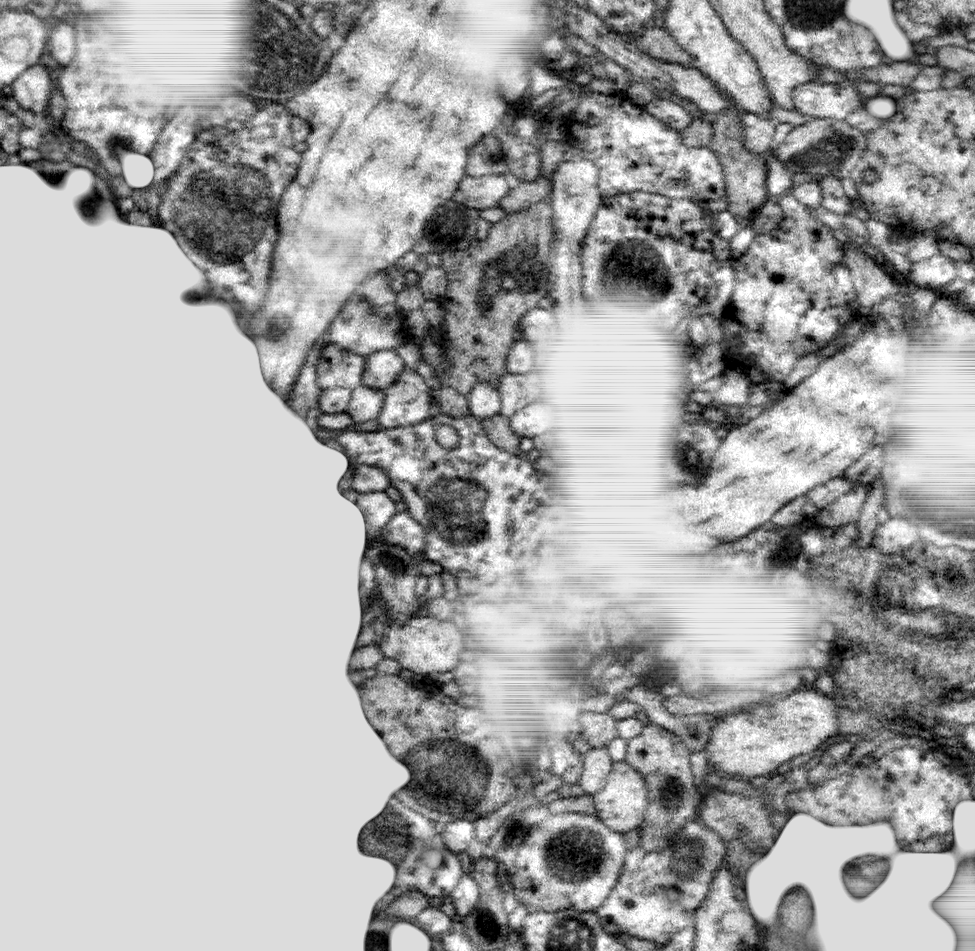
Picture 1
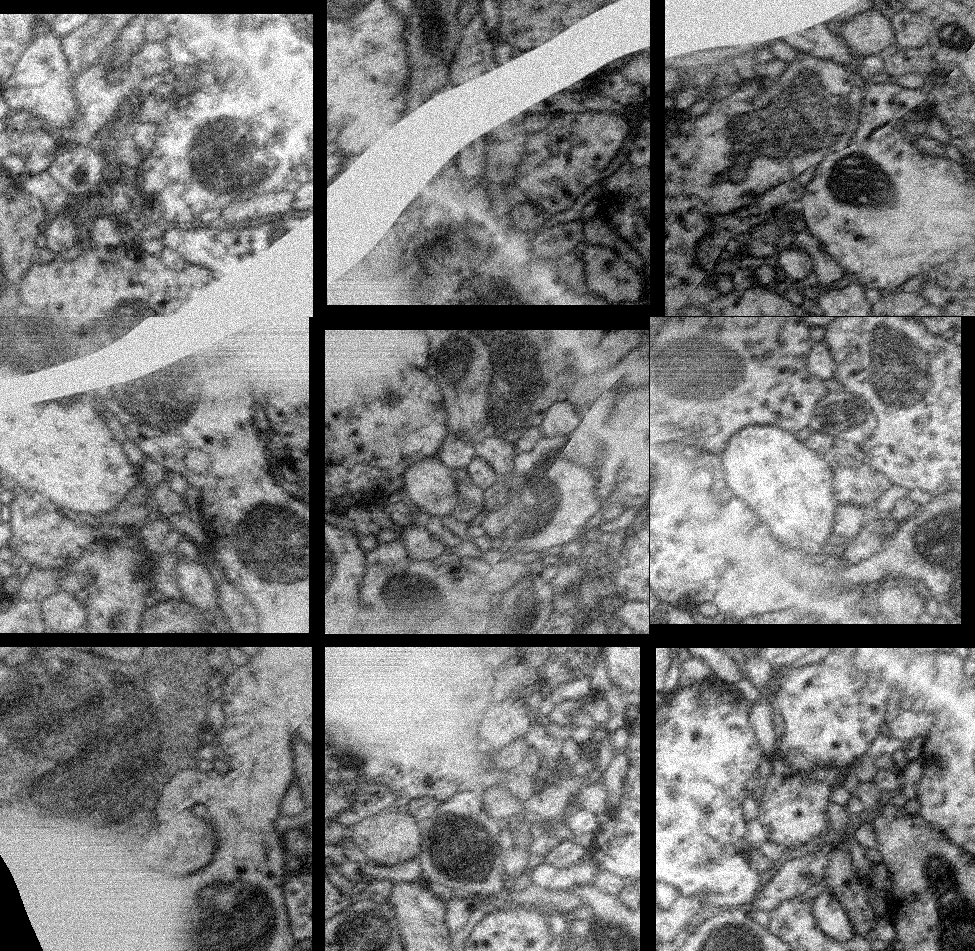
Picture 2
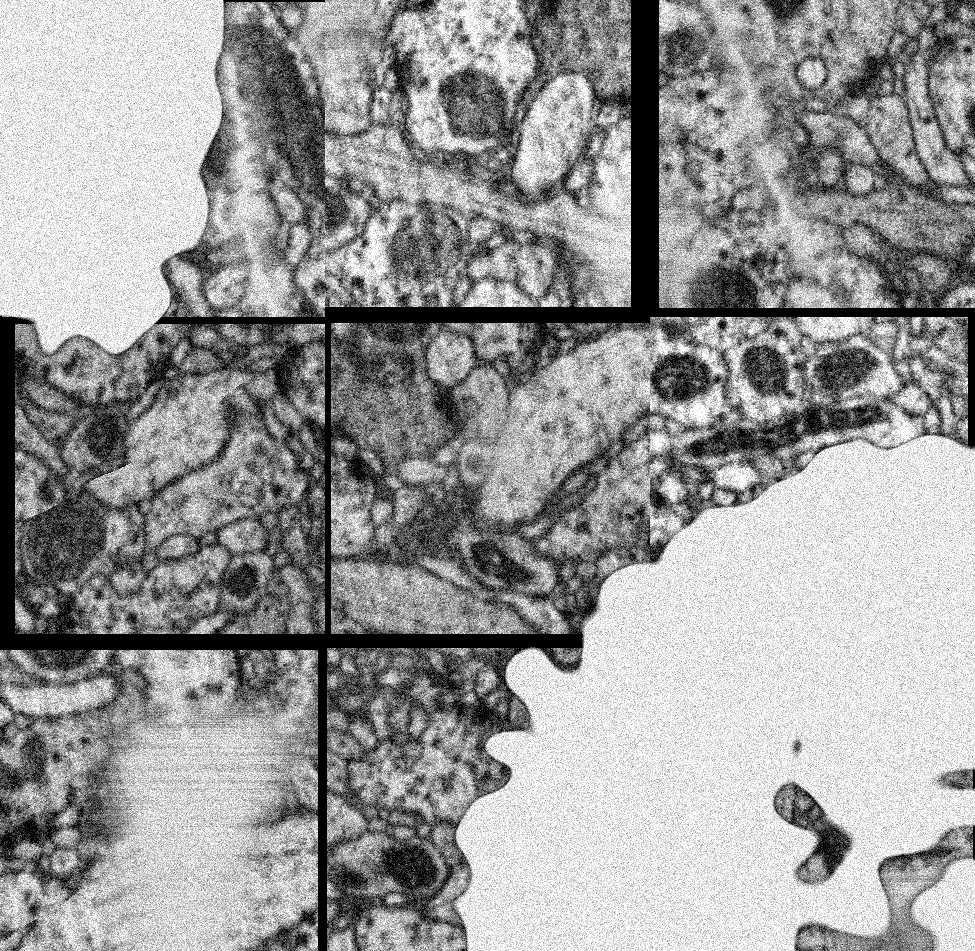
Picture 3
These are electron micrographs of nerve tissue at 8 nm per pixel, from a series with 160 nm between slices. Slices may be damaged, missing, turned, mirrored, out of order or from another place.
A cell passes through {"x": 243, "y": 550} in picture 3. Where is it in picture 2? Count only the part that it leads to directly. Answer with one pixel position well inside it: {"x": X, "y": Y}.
{"x": 845, "y": 308}

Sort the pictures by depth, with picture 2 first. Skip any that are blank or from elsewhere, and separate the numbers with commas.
2, 3, 1

